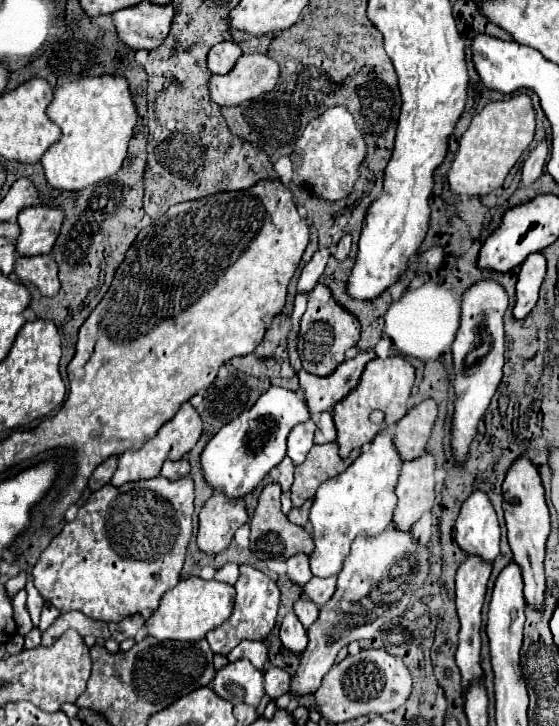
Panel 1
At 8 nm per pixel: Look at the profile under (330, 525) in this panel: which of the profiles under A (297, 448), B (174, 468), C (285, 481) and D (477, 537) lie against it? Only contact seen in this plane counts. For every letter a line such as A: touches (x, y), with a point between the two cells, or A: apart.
A: apart
B: apart
C: apart
D: apart

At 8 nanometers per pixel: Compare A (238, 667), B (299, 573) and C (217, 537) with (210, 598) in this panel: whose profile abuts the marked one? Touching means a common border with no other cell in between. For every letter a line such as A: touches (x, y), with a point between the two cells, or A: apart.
A: apart
B: apart
C: apart

